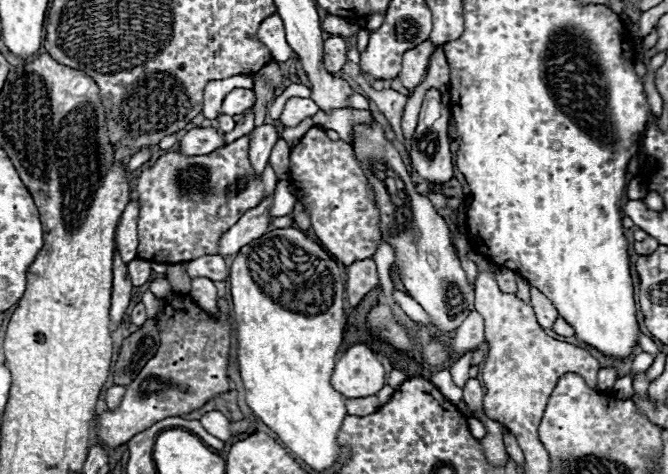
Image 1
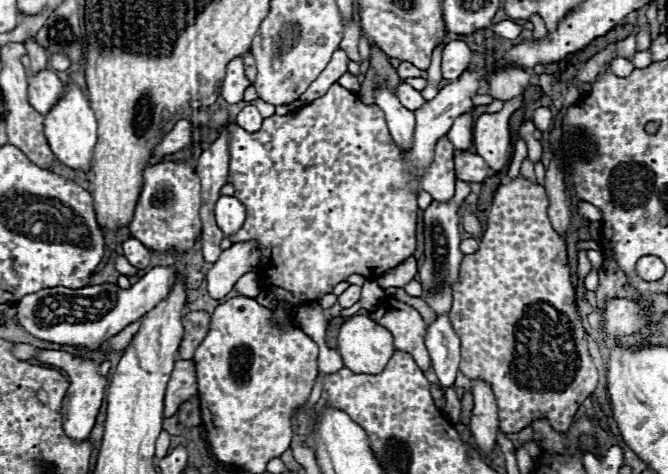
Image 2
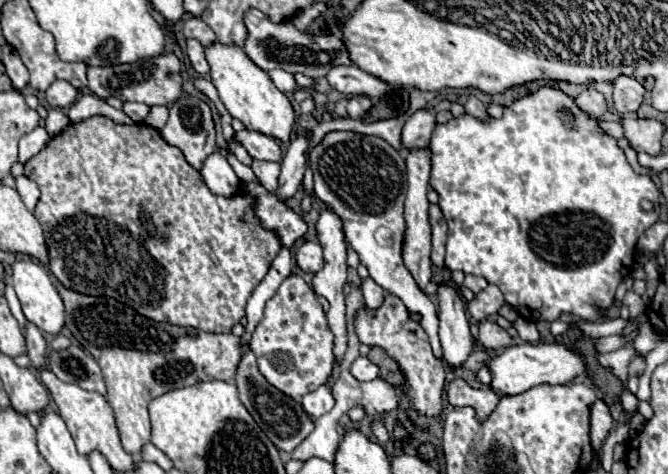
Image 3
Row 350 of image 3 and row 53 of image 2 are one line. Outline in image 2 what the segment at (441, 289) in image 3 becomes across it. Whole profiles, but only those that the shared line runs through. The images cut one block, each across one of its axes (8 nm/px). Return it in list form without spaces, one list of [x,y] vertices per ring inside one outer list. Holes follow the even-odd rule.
[[[448,42],[444,46],[444,54],[442,54],[442,76],[444,80],[456,80],[468,66],[472,60],[472,50],[460,42]]]

